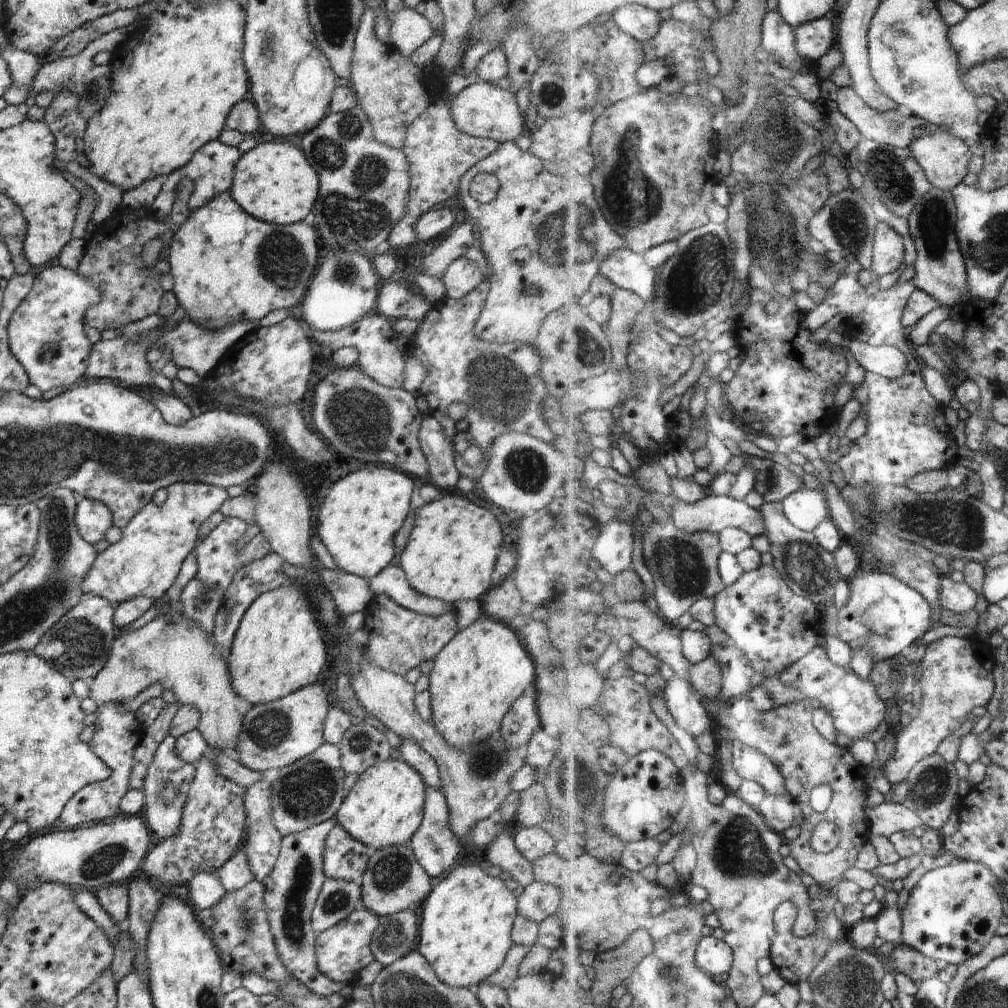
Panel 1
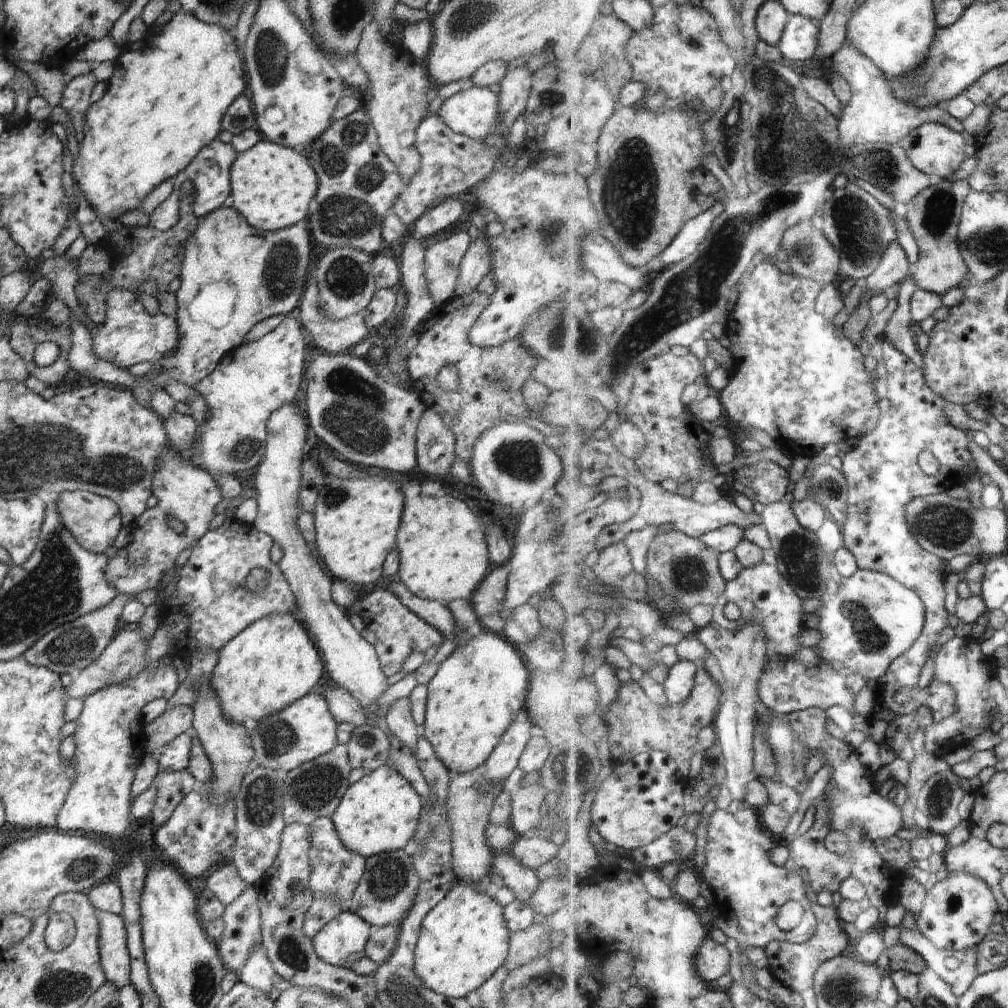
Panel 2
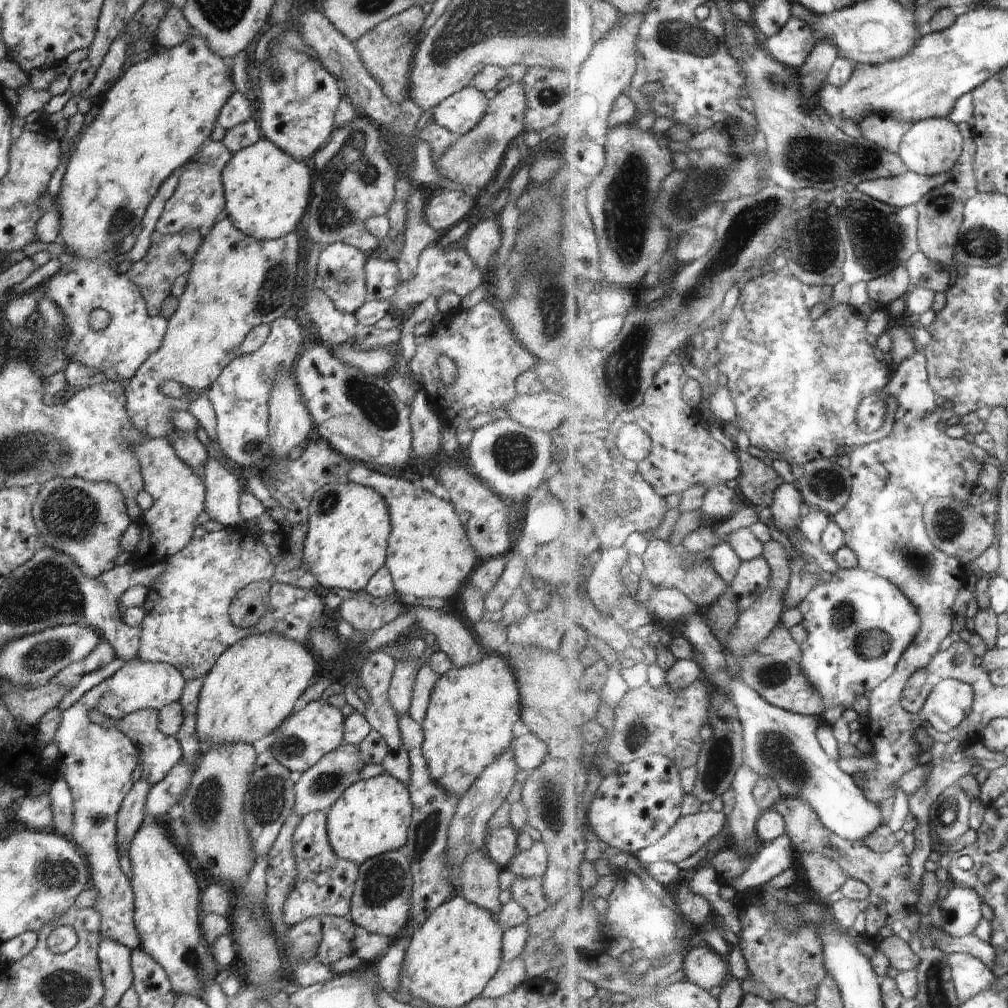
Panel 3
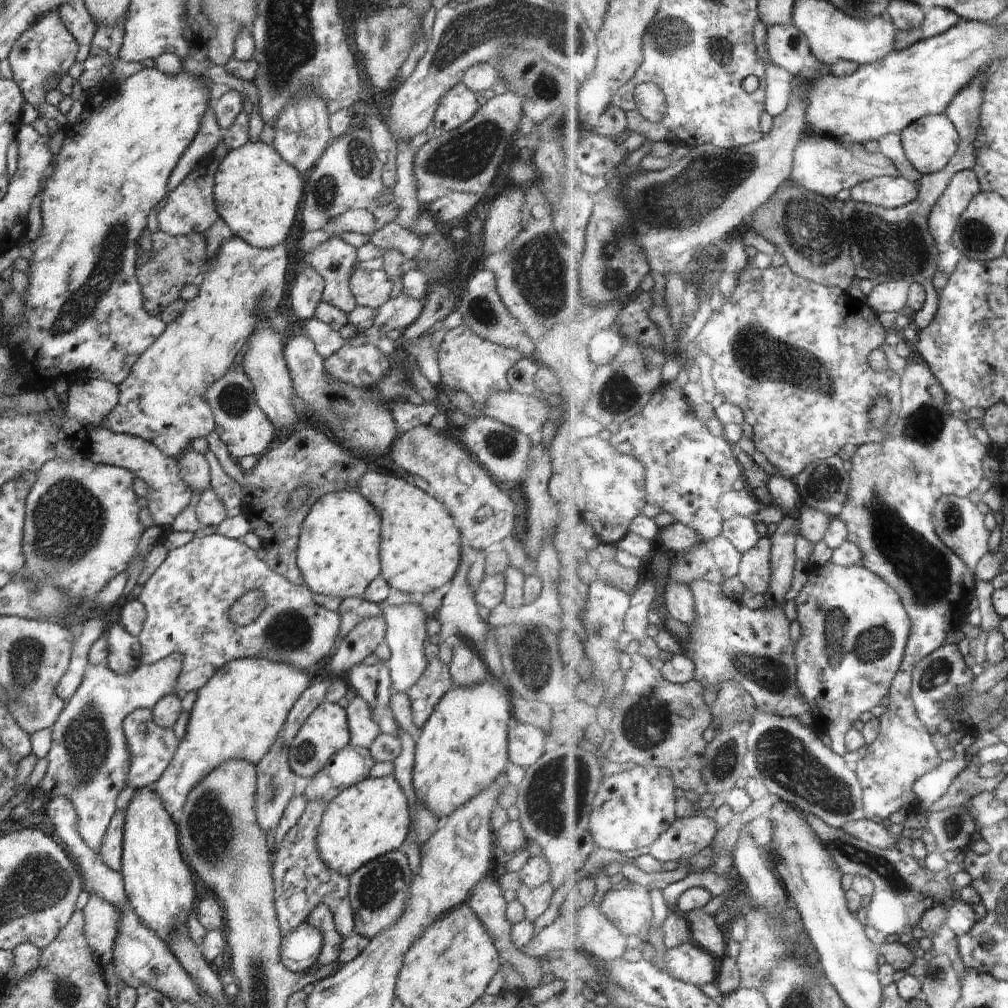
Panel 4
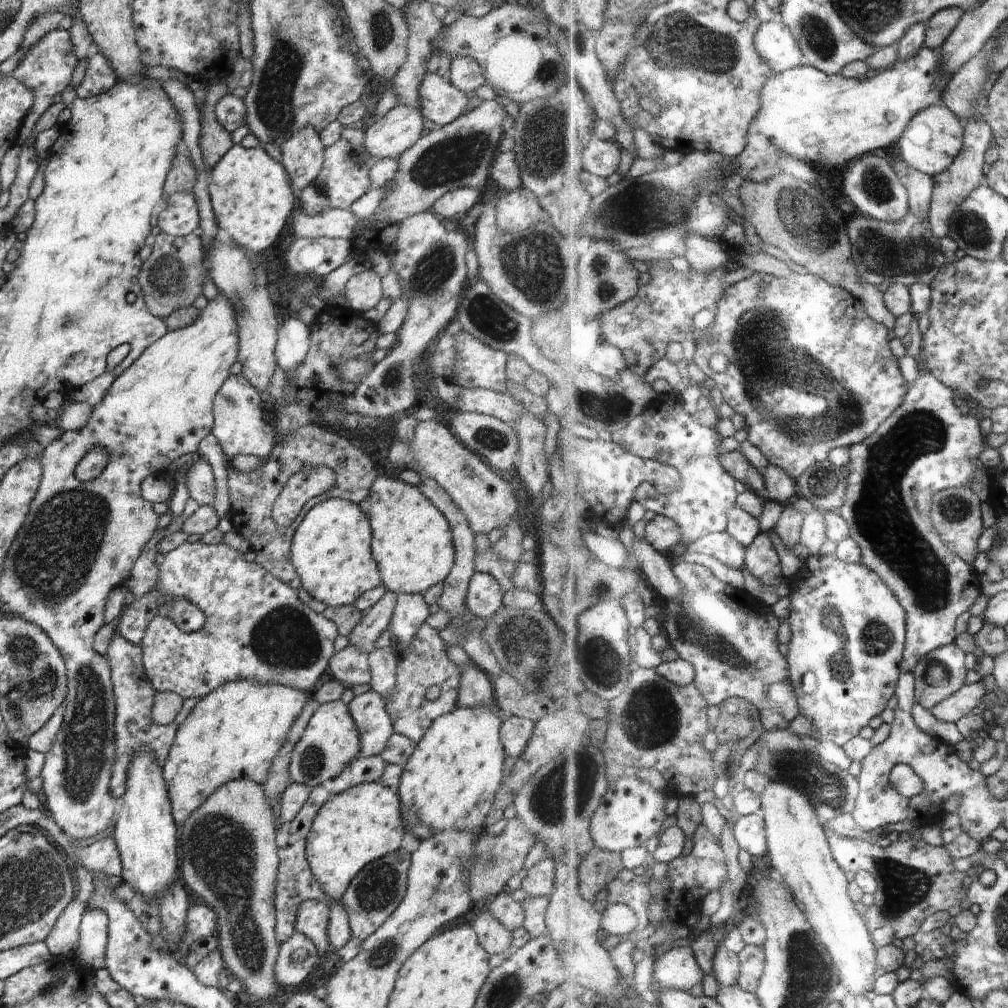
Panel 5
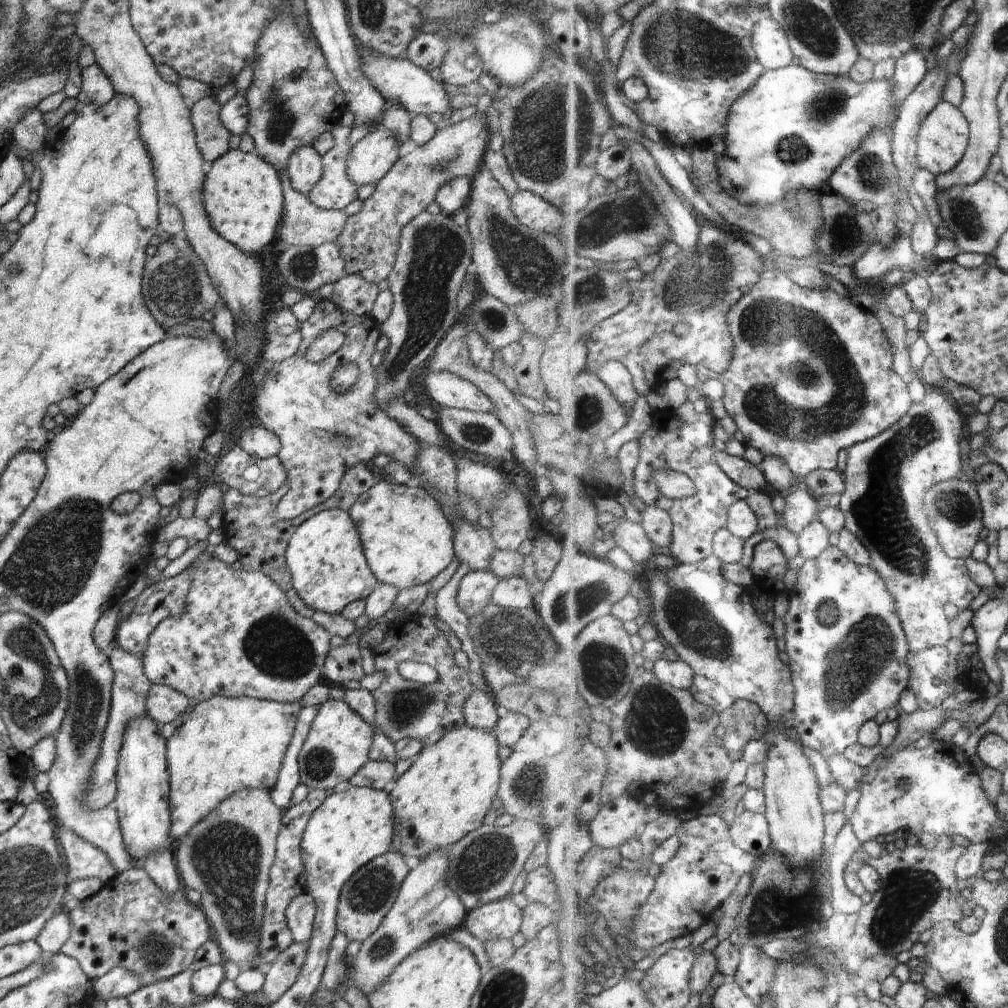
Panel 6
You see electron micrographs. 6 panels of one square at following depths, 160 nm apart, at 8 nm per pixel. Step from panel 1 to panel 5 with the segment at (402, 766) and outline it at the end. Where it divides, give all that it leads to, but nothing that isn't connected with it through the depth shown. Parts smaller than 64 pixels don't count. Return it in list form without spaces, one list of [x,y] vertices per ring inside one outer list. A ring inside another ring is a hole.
[[[380,782],[364,783],[343,793],[333,795],[325,802],[313,820],[311,832],[306,841],[306,856],[314,878],[330,901],[338,903],[350,881],[373,860],[382,858],[387,854],[396,852],[402,846],[404,840],[404,824],[408,823],[402,814],[400,799],[390,787]]]

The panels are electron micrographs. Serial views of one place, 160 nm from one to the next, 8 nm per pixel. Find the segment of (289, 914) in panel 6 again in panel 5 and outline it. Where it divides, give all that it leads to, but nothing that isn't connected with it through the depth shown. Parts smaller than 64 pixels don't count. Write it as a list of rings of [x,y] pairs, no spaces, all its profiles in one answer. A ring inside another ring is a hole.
[[[316,899],[301,902],[296,913],[295,927],[297,932],[311,939],[320,951],[321,959],[331,952],[327,937],[329,914],[328,904]]]

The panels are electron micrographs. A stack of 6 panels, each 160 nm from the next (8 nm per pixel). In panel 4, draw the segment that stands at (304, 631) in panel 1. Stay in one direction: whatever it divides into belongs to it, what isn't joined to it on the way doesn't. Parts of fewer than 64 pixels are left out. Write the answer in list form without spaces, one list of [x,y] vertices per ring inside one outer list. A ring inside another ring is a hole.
[[[266,659],[230,661],[201,688],[193,704],[184,736],[168,768],[152,784],[169,815],[176,817],[188,793],[210,772],[231,759],[257,765],[276,742],[287,714],[311,685],[306,671]]]

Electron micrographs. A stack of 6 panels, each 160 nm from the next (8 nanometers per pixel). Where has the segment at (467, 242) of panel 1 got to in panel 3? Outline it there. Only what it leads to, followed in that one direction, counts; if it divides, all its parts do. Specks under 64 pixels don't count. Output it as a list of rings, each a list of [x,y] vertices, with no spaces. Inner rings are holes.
[[[436,245],[428,246],[420,253],[416,276],[412,280],[401,281],[396,292],[391,296],[389,313],[405,320],[428,296],[435,296],[437,299],[443,292],[452,291],[462,297],[476,290],[484,282],[485,274],[463,249],[452,247],[441,249]]]

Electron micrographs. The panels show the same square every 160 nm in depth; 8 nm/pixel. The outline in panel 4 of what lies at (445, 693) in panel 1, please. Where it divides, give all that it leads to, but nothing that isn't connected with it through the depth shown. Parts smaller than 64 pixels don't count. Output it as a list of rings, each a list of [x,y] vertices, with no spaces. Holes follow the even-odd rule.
[[[492,674],[484,682],[450,689],[415,742],[412,786],[417,800],[443,821],[492,785],[509,762],[507,732],[514,721],[509,693]]]

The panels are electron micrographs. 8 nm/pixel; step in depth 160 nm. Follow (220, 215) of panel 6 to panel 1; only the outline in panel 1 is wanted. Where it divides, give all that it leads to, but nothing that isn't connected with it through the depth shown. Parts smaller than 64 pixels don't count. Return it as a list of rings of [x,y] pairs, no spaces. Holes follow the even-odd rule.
[[[276,138],[265,144],[262,142],[249,152],[241,154],[240,161],[235,165],[233,186],[228,192],[231,198],[253,218],[267,224],[290,225],[304,221],[312,211],[312,206],[318,197],[319,179],[301,150],[282,138]]]

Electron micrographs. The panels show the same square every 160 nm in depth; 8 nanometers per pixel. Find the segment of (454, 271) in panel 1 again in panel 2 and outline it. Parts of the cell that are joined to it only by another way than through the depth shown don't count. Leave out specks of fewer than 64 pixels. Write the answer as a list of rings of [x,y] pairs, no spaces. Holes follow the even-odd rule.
[[[483,234],[472,239],[459,266],[459,279],[455,296],[463,297],[476,291],[476,286],[486,275],[491,275],[491,248]]]

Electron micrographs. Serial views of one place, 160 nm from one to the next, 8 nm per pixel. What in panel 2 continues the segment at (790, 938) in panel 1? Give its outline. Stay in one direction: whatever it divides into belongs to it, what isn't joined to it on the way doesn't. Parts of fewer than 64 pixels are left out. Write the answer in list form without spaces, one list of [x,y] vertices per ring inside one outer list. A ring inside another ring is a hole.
[[[815,902],[815,912],[819,919],[819,932],[815,938],[811,938],[806,943],[792,943],[789,941],[775,941],[768,947],[764,948],[767,957],[769,958],[768,969],[773,974],[775,981],[781,983],[788,989],[804,992],[808,989],[815,989],[815,977],[819,969],[832,958],[840,957],[852,946],[853,941],[842,926],[841,917],[835,906],[822,906]]]

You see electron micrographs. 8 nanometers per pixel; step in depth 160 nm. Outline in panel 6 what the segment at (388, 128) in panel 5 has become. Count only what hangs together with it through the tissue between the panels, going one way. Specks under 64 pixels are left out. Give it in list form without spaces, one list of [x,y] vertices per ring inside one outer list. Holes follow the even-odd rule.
[[[386,129],[368,133],[348,154],[347,175],[358,188],[376,185],[402,154],[402,144]]]

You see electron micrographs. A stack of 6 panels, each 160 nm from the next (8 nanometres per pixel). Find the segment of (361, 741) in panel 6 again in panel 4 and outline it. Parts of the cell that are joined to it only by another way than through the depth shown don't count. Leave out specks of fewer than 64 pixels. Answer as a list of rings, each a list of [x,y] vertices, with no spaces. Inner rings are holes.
[[[322,701],[320,706],[306,719],[300,727],[295,739],[291,742],[288,751],[288,760],[292,772],[300,777],[312,778],[323,770],[331,756],[342,750],[350,743],[350,731],[345,709],[338,703]]]

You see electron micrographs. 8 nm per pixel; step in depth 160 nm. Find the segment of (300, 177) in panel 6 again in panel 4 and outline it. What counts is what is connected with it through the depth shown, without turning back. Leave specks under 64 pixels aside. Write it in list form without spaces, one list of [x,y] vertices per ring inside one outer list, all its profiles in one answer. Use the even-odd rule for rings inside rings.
[[[301,89],[287,108],[280,113],[279,120],[276,121],[273,148],[290,166],[304,176],[318,162],[332,140],[329,116],[323,99]]]

